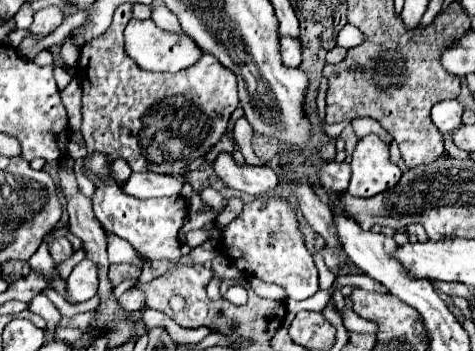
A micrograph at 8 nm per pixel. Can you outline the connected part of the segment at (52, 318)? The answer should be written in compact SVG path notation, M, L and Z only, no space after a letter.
M38 293L26 305L28 305L28 311L32 311L32 313L36 313L36 315L46 319L46 323L48 323L46 331L52 335L56 323L60 321L60 311L54 307L54 303L44 293Z

